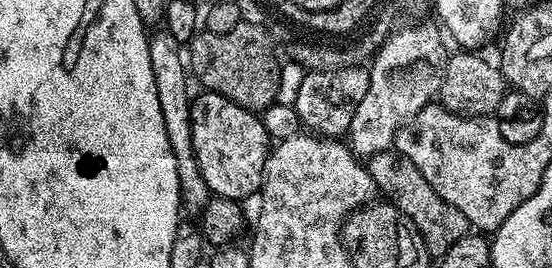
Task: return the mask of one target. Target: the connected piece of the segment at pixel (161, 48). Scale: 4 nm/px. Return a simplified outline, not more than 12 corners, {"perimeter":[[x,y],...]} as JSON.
{"perimeter":[[148,40],[154,89],[178,165],[180,202],[199,213],[208,182],[192,140],[193,92],[182,44]]}

